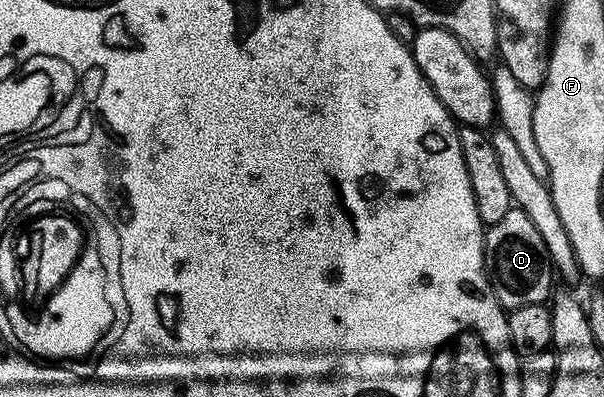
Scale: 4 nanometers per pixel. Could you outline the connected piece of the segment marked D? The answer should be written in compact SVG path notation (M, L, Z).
M516 207L509 209L499 223L485 229L485 271L498 303L506 310L527 303L548 302L555 289L555 270L547 255L543 235L535 231L535 223Z

